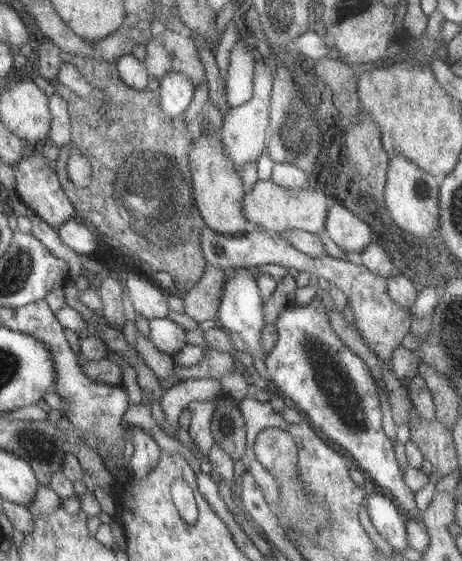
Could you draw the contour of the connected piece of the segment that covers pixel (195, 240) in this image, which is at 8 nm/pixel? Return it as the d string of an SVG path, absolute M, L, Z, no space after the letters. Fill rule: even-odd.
M50 39L38 48L37 71L53 83L55 93L66 100L71 118L71 138L58 154L54 172L59 179L66 178L66 157L73 149L82 152L92 164L90 185L68 192L76 215L92 222L100 232L114 236L122 246L132 248L152 270L171 274L178 292L189 291L207 266L200 244L200 233L207 225L193 200L193 184L189 178L188 152L192 148L194 128L186 125L182 114L170 118L162 111L154 86L134 90L122 82L114 63L74 56L62 51ZM62 64L77 67L90 86L108 96L106 109L94 109L56 79ZM88 207L106 215L87 216Z

